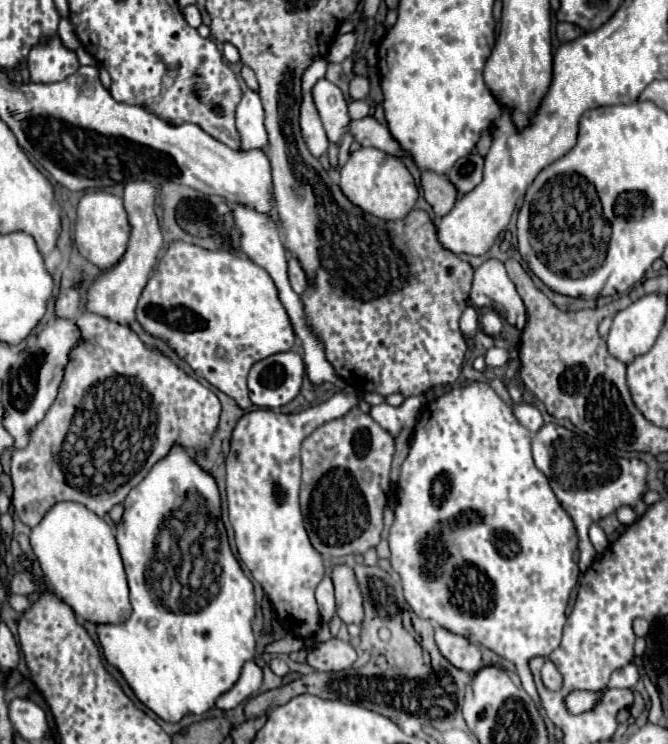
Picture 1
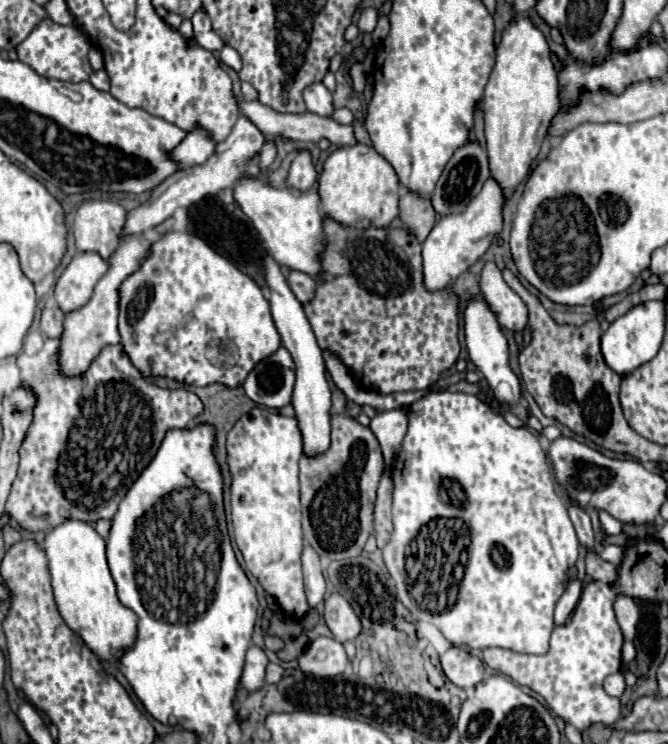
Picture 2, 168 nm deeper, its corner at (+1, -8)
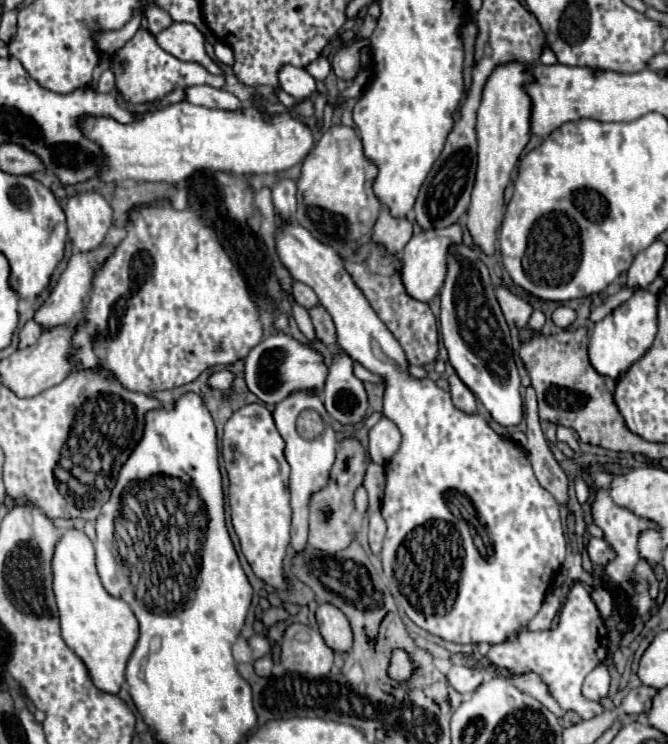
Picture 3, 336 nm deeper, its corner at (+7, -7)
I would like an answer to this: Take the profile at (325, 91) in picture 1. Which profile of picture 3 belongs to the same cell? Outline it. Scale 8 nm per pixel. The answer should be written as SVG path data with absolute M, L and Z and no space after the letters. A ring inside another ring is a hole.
M285 65L285 71L281 71L281 89L297 99L313 99L317 95L315 79L307 71L291 65Z

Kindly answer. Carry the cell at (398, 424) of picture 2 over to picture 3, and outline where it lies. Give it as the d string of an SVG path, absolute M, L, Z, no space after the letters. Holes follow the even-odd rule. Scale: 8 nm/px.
M383 415L379 419L379 423L369 429L369 455L371 455L371 461L379 463L379 465L389 463L389 459L399 449L399 443L401 443L399 427L389 417Z

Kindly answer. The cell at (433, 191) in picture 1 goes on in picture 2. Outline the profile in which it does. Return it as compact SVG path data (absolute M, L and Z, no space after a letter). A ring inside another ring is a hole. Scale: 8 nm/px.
M407 192L399 196L399 218L409 230L409 234L423 242L435 224L435 210L429 198L421 198L413 192Z

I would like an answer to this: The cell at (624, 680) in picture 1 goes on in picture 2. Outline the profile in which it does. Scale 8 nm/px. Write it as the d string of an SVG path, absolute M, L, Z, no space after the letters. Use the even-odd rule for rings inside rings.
M615 672L615 674L607 676L607 680L603 682L603 688L605 688L605 692L609 696L617 696L619 698L623 694L623 690L625 690L625 680L623 680L623 676L619 672Z

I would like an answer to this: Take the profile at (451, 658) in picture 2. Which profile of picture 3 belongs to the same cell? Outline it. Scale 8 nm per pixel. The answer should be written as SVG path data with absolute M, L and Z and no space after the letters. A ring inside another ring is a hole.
M453 663L447 671L447 681L459 693L473 693L483 683L483 673L479 669L469 669L461 663Z

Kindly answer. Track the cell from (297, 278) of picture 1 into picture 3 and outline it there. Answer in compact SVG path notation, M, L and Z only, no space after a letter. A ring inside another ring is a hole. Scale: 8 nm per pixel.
M293 281L293 289L291 289L291 293L293 293L295 303L299 303L299 305L301 305L301 307L305 307L305 309L311 309L311 307L315 307L315 305L319 303L319 299L317 299L315 291L313 291L311 287L307 287L305 283Z

